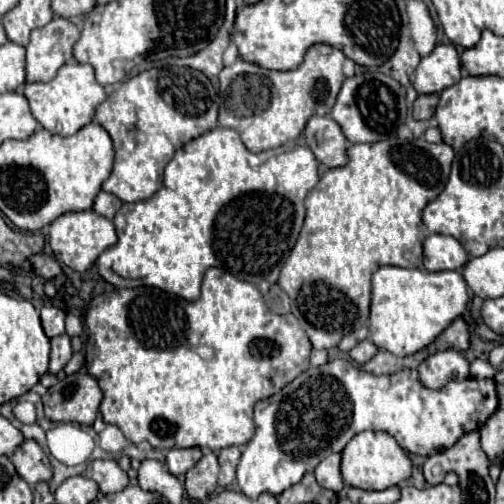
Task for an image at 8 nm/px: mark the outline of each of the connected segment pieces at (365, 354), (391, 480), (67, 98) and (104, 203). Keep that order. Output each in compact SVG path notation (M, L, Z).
M363 339L361 343L357 343L351 351L349 351L349 359L353 359L355 363L363 365L365 361L369 361L379 349L375 347L375 343L371 343L371 339Z
M363 431L355 435L341 453L341 475L343 481L359 489L387 489L399 485L411 477L411 459L397 445L397 441L383 431Z
M77 61L65 63L57 71L57 77L47 81L47 83L31 83L31 81L27 81L25 89L23 89L23 95L27 97L31 113L39 121L39 125L45 127L47 131L51 131L55 135L63 135L63 137L73 135L81 127L91 123L93 115L95 115L95 107L99 103L103 103L105 97L107 97L103 87L95 81L93 67L91 65L81 65Z
M101 191L101 193L97 195L97 199L95 199L93 209L95 209L99 215L103 215L103 217L113 219L113 217L115 217L115 213L117 213L117 209L119 209L121 205L123 205L123 201L121 201L119 197L115 197L113 193Z

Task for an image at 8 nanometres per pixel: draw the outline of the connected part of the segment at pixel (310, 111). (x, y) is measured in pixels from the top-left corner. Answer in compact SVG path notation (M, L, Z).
M323 43L309 47L303 63L293 71L269 71L239 59L219 73L221 125L235 129L243 145L253 153L275 149L297 139L311 115L327 115L335 105L337 93L345 81L343 61L343 51Z

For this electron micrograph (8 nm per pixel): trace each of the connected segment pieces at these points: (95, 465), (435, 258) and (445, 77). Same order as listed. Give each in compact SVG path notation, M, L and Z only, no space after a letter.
M93 459L87 463L85 477L93 479L101 493L115 493L127 487L129 477L127 473L117 465L115 459Z
M429 235L423 243L423 265L429 271L455 269L461 271L467 263L467 253L451 235Z
M437 45L427 57L421 59L413 87L417 93L441 93L461 79L459 53L453 45Z

